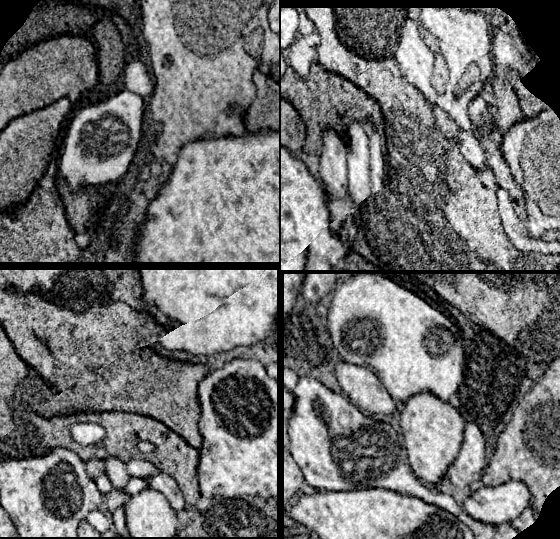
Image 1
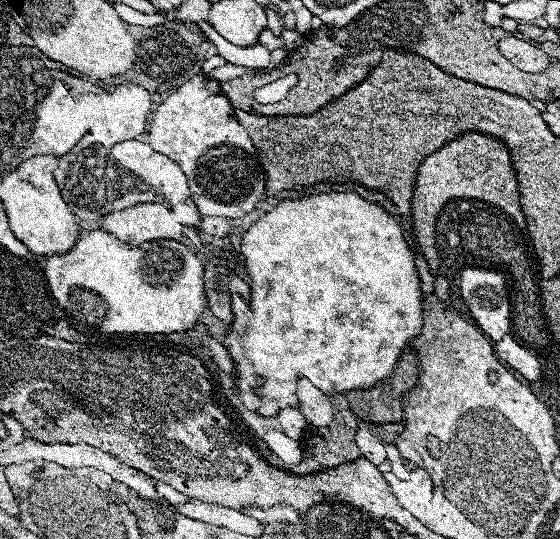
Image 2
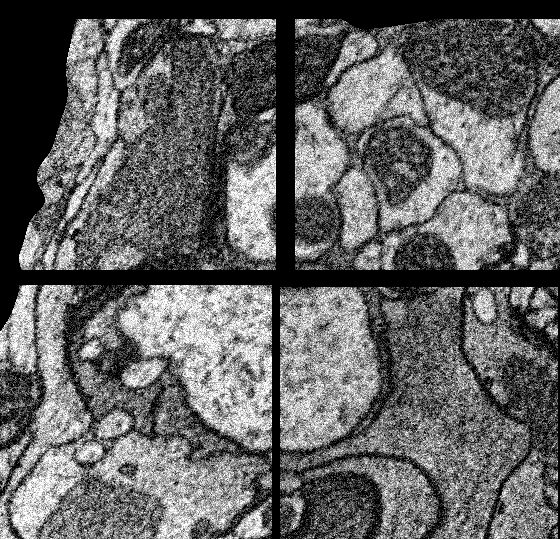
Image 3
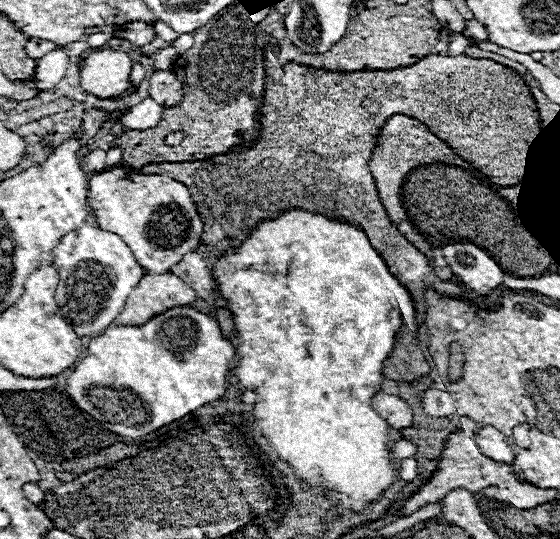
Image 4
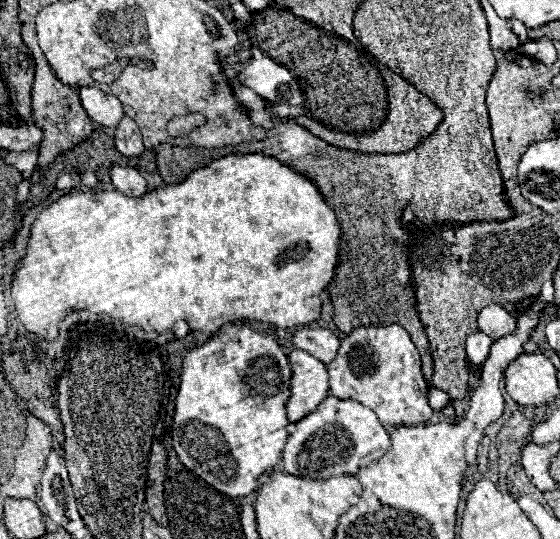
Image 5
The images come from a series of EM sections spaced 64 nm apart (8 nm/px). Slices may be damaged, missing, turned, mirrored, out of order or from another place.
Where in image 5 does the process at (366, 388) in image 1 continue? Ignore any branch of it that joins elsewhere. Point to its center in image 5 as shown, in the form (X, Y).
(310, 378)

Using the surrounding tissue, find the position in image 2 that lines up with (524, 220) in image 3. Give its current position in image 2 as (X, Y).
(180, 74)

